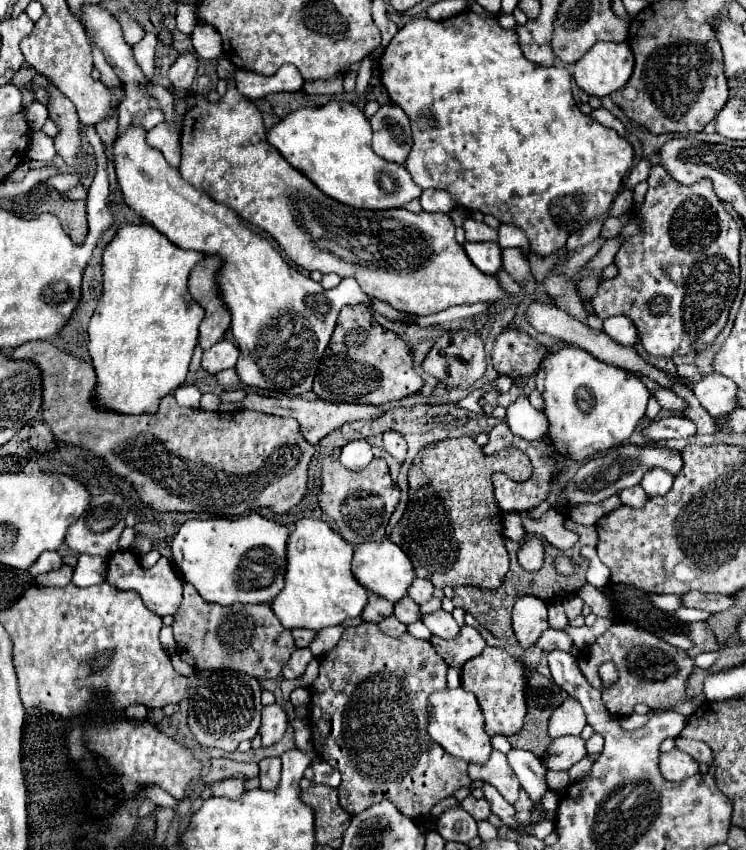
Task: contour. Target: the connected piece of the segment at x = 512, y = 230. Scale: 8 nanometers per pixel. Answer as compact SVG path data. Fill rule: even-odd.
M502 223L498 227L498 245L500 247L520 247L528 255L528 239L516 225L506 225Z

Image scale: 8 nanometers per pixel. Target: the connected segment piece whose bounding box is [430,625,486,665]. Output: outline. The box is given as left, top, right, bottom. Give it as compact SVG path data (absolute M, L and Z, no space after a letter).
M464 625L460 629L456 641L444 641L434 635L430 643L434 645L434 649L442 655L442 659L448 665L464 665L468 659L480 655L482 649L486 647L484 637L470 625Z

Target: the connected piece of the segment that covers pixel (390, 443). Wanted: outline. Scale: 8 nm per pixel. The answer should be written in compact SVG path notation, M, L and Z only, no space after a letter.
M386 431L386 433L384 433L384 449L386 449L398 463L404 463L404 461L406 461L408 445L406 445L404 437L398 435L396 431Z

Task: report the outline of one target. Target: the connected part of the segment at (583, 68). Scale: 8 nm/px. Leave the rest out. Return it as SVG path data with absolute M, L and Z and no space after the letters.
M594 43L586 55L576 61L574 79L588 95L604 97L622 89L634 69L630 45L624 43Z

